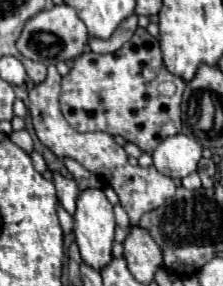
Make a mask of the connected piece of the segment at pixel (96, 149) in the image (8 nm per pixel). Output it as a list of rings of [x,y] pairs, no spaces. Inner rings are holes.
[[[49,67],[47,79],[29,91],[29,111],[33,117],[33,127],[43,145],[55,151],[57,157],[71,157],[79,161],[85,169],[95,173],[103,183],[109,183],[109,187],[113,187],[113,191],[117,193],[123,209],[127,211],[131,225],[137,225],[143,213],[161,207],[161,203],[173,197],[175,183],[169,177],[161,175],[155,167],[147,169],[139,165],[133,167],[123,147],[119,147],[109,133],[77,133],[61,115],[59,93],[61,93],[61,75],[57,73],[55,67]]]

